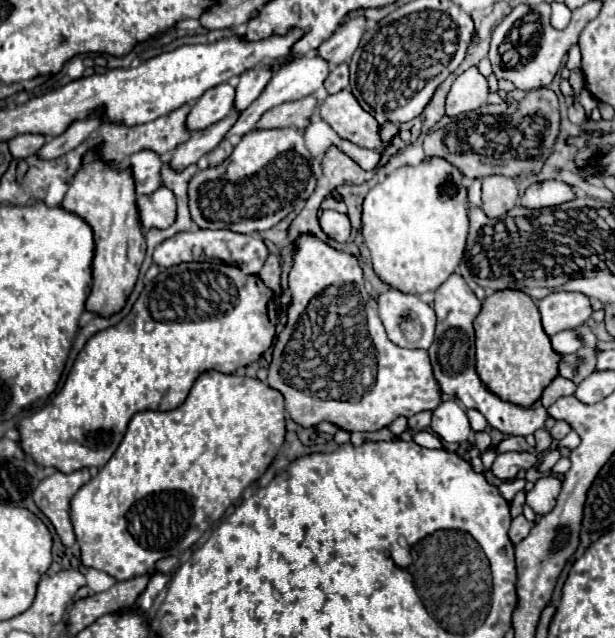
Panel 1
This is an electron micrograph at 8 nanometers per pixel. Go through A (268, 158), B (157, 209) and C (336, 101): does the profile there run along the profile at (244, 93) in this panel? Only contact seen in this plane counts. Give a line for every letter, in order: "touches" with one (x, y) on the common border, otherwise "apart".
A: apart
B: apart
C: apart

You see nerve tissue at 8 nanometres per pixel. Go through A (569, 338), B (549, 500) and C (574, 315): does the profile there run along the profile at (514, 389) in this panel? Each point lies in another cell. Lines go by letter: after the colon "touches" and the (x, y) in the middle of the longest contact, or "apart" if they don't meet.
A: touches (553, 347)
B: apart
C: touches (541, 320)

